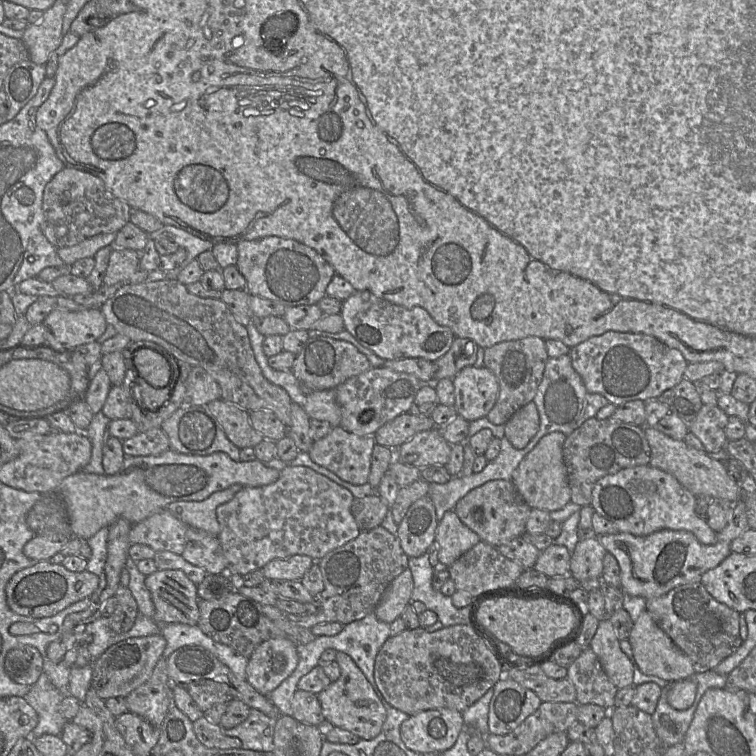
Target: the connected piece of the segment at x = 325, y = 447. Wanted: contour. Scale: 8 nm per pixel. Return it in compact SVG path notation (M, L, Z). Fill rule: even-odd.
M335 426L309 450L311 460L354 485L368 483L371 456L376 442L371 436L359 436Z

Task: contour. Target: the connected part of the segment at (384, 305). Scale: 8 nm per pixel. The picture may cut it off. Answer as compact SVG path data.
M368 290L354 291L342 302L340 314L345 330L363 347L385 360L423 358L435 362L449 351L455 339L453 332L439 325L424 308L393 304Z

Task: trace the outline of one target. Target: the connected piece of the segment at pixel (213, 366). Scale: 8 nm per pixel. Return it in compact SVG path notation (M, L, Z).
M175 278L129 283L122 285L101 307L107 323L117 333L132 341L150 341L166 349L177 359L191 367L198 366L208 372L221 389L221 399L247 410L273 412L279 420L290 428L292 400L285 389L267 380L255 359L247 328L236 320L228 306L216 298L204 298L190 293L186 285Z

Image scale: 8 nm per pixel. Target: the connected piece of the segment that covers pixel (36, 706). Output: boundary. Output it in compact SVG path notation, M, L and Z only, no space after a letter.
M43 671L24 697L38 715L38 723L31 732L32 739L44 734L61 735L64 725L68 722L59 713L62 697Z

